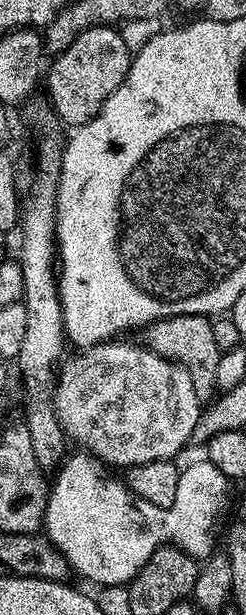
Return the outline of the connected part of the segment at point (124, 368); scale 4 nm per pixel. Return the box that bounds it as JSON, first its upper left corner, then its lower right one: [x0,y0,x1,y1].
[53,340,201,468]

